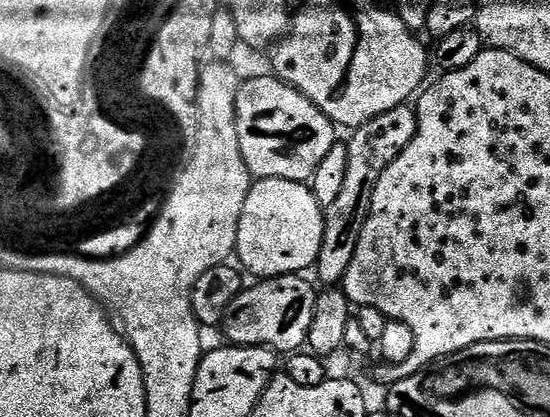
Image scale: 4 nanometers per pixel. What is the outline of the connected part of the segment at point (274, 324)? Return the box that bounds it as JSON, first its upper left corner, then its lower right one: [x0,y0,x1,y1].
[222,275,317,355]

